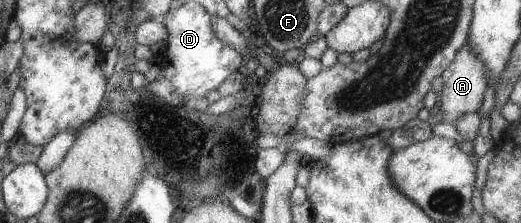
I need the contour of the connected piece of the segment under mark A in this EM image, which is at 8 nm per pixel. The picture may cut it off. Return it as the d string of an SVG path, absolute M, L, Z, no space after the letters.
M465 44L459 48L459 52L455 54L453 62L443 70L441 76L442 89L437 94L437 104L440 110L441 122L447 122L454 126L455 120L463 114L476 114L483 100L485 92L485 66L483 62L471 52L471 48Z

